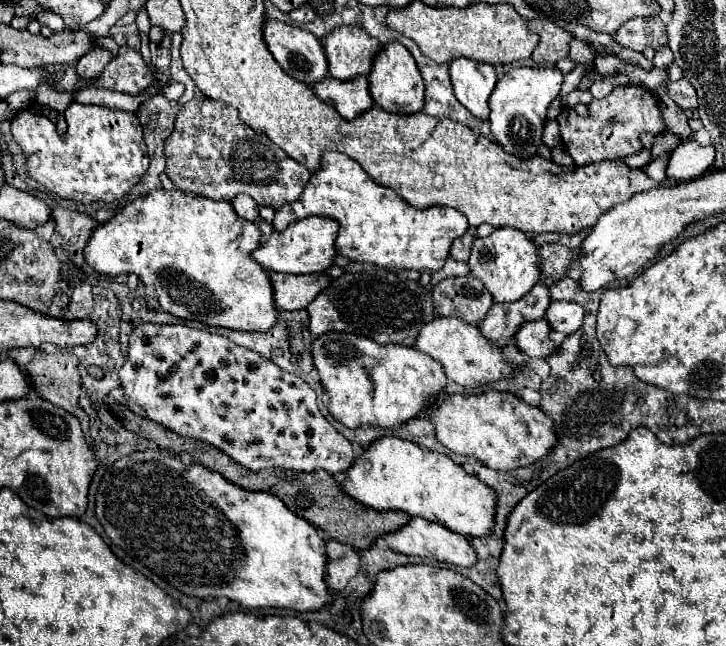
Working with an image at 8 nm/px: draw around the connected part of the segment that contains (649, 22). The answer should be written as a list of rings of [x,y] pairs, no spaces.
[[[636,17],[630,19],[628,23],[624,23],[616,33],[614,39],[624,45],[630,47],[634,51],[644,51],[646,47],[652,47],[654,51],[660,47],[668,45],[668,33],[666,33],[666,25],[660,17]]]

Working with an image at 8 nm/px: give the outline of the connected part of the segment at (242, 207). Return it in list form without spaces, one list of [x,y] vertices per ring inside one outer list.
[[[240,193],[230,203],[232,203],[236,215],[240,215],[240,219],[246,219],[246,221],[256,221],[258,219],[258,205],[250,195]]]

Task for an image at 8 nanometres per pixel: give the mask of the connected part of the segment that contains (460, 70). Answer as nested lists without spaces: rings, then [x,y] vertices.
[[[454,59],[450,63],[450,77],[456,99],[478,119],[488,119],[488,99],[496,87],[496,73],[490,63],[476,63],[470,59]]]

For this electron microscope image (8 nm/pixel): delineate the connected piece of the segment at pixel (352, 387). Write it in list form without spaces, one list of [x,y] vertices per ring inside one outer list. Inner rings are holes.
[[[324,333],[312,341],[312,359],[314,369],[320,375],[320,383],[330,397],[328,411],[330,415],[346,425],[346,427],[360,427],[360,425],[378,425],[378,427],[398,427],[408,419],[416,417],[420,411],[426,409],[426,403],[436,393],[444,391],[446,379],[442,367],[428,359],[428,355],[416,351],[414,347],[404,345],[378,345],[372,339],[358,337],[354,333]]]

